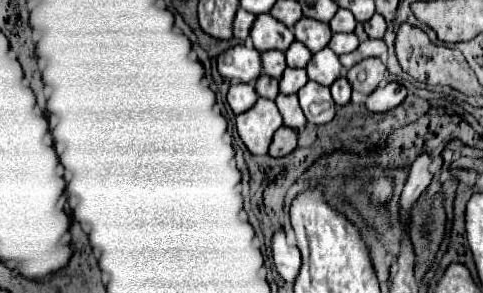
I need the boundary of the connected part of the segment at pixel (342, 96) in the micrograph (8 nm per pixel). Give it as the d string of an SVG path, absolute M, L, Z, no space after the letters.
M340 77L338 81L334 81L334 85L330 89L332 89L332 97L338 105L346 105L350 101L352 89L350 89L350 83L346 77Z

